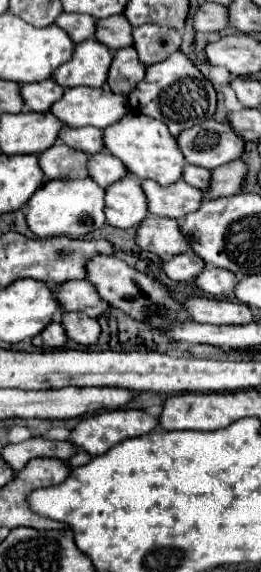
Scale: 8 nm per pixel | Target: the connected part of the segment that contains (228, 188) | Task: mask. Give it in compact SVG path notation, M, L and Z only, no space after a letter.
M235 159L231 163L225 163L211 171L211 183L205 191L207 199L221 199L239 193L241 181L245 177L245 163L241 159Z

